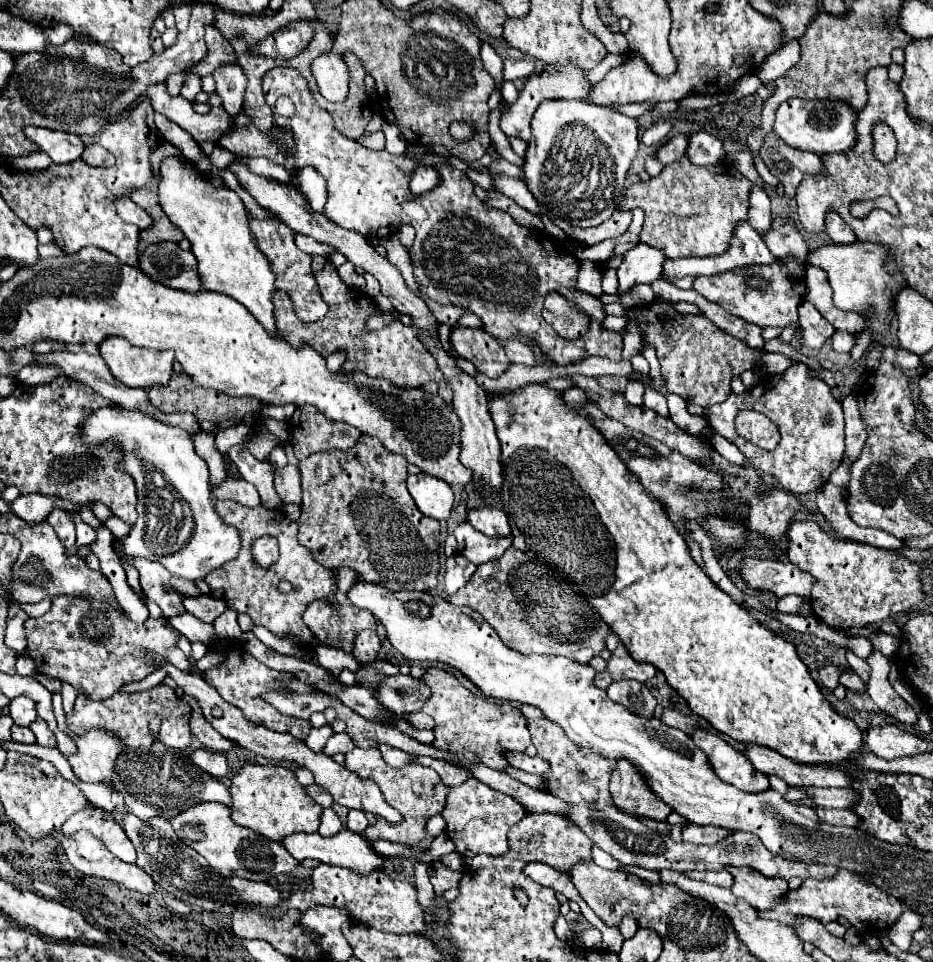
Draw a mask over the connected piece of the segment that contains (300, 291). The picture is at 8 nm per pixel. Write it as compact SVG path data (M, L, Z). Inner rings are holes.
M247 213L247 221L251 227L251 233L255 235L255 239L259 241L259 249L271 257L271 267L275 267L275 275L277 275L277 283L281 291L287 291L295 303L295 313L299 315L299 319L303 321L319 321L327 315L327 303L323 301L317 281L313 277L311 271L311 261L313 257L303 253L297 245L295 245L295 231L291 227L287 227L285 223L277 221L277 219L255 219Z

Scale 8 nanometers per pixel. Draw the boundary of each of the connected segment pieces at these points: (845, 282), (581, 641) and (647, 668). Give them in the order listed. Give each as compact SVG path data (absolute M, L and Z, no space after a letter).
M849 243L849 245L823 245L809 253L809 265L819 267L827 273L827 279L833 289L833 303L839 309L853 309L853 311L867 311L871 309L873 315L867 321L867 327L873 331L873 339L881 333L887 333L891 317L893 317L893 301L897 291L907 287L901 275L889 275L883 265L885 247L873 243Z
M509 547L503 557L493 559L491 563L483 563L477 567L473 577L465 587L461 587L455 595L449 597L451 603L459 607L471 607L477 613L483 615L483 619L497 631L497 635L503 639L507 647L513 651L519 651L523 655L541 653L541 655L561 655L569 657L577 663L589 663L595 655L599 655L605 649L605 637L609 635L609 625L603 623L599 613L589 607L589 603L583 599L583 595L577 593L549 593L549 581L555 585L555 577L549 573L547 567L543 567L537 573L537 563L529 559L523 551L515 551L515 547Z
M619 643L617 649L611 653L611 659L607 661L605 671L601 671L601 673L595 675L595 685L599 689L607 689L613 681L619 681L619 679L635 679L639 683L645 683L655 673L657 673L657 669L653 665L633 661L629 657L627 649Z

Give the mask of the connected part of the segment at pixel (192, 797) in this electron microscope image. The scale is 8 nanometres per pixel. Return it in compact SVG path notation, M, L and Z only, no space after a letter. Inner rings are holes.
M151 719L153 743L149 749L139 751L127 749L127 753L119 755L119 759L115 761L111 783L113 789L123 795L125 807L133 815L139 815L139 819L149 821L151 817L171 819L177 813L205 801L217 801L229 805L229 789L221 781L217 781L215 777L207 775L201 767L197 767L185 751L163 747L163 743L159 741L159 729L157 729L159 725L161 725L159 719Z

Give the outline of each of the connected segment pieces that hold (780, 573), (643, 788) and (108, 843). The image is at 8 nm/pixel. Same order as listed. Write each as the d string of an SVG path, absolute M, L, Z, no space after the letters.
M743 557L739 565L739 577L743 583L757 591L769 591L777 597L781 595L811 595L811 575L795 567L793 563L783 561L769 561L769 559L755 559Z
M623 759L617 761L617 769L611 773L609 791L615 805L623 813L655 821L665 821L671 813L671 809L665 807L661 799L655 799L655 795L651 795L651 789L647 783L643 783L639 771L635 771L635 767Z
M89 803L85 805L85 809L81 809L79 813L75 813L71 817L71 825L63 825L61 831L65 835L73 835L75 831L91 831L97 839L101 839L105 843L105 847L117 855L121 861L125 863L135 863L137 853L133 843L127 839L125 831L101 809L91 807Z

